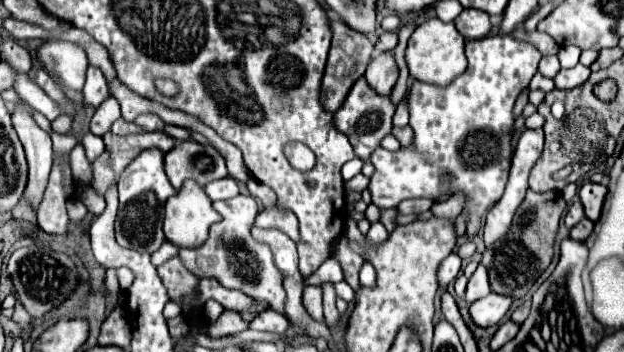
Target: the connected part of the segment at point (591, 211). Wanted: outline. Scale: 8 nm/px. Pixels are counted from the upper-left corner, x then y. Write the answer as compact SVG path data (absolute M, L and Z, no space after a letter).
M587 181L579 189L579 197L581 197L581 203L585 207L585 217L587 219L591 219L591 221L597 221L599 219L601 207L603 207L603 201L605 201L605 195L607 195L607 187L605 185L591 183L591 181Z

